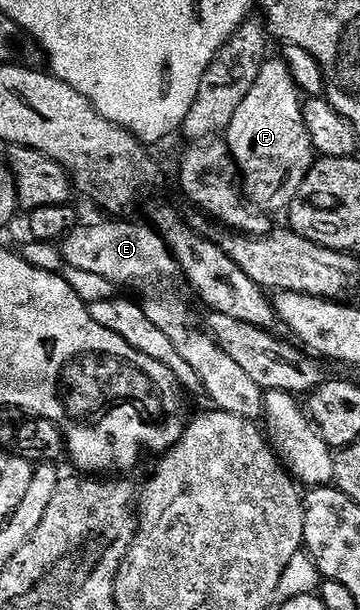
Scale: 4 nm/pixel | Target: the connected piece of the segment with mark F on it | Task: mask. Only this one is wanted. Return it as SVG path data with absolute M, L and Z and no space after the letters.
M266 60L265 66L259 71L259 79L255 79L255 87L251 87L239 111L235 111L235 119L231 119L227 130L227 144L237 164L241 187L249 198L249 204L263 213L277 215L280 209L281 212L288 210L299 187L303 187L303 179L307 179L315 160L315 150L301 110L303 94L297 88L285 60L273 60Z

